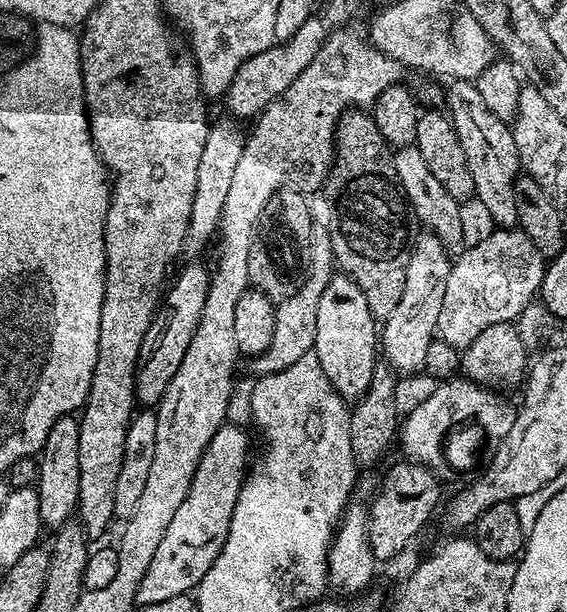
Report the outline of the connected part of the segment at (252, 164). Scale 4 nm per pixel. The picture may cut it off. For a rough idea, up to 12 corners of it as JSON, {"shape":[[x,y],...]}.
{"shape":[[338,29],[252,124],[207,299],[155,408],[155,458],[104,587],[139,589],[233,395],[261,214],[324,184],[346,109],[402,82]]}

